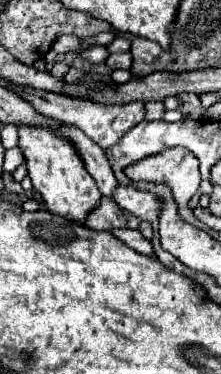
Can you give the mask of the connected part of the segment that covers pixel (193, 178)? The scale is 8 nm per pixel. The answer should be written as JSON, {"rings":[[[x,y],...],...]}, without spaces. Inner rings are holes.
{"rings":[[[176,147],[176,149],[168,149],[168,151],[162,151],[160,155],[152,155],[148,159],[144,159],[142,163],[134,163],[126,169],[126,175],[134,181],[164,181],[168,183],[168,187],[172,189],[174,199],[178,205],[178,214],[187,223],[192,225],[200,225],[200,221],[194,217],[192,209],[188,207],[188,201],[192,199],[192,196],[197,192],[199,183],[201,181],[201,175],[199,171],[199,161],[197,160],[188,149],[184,147]]]}

